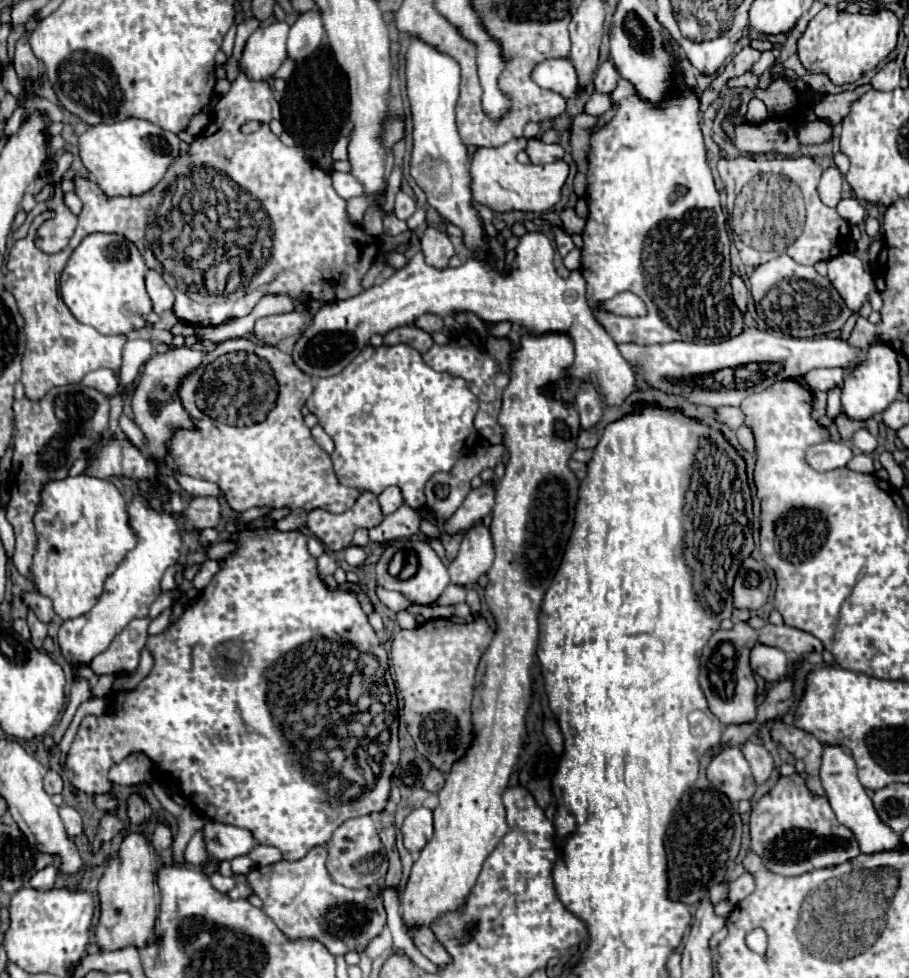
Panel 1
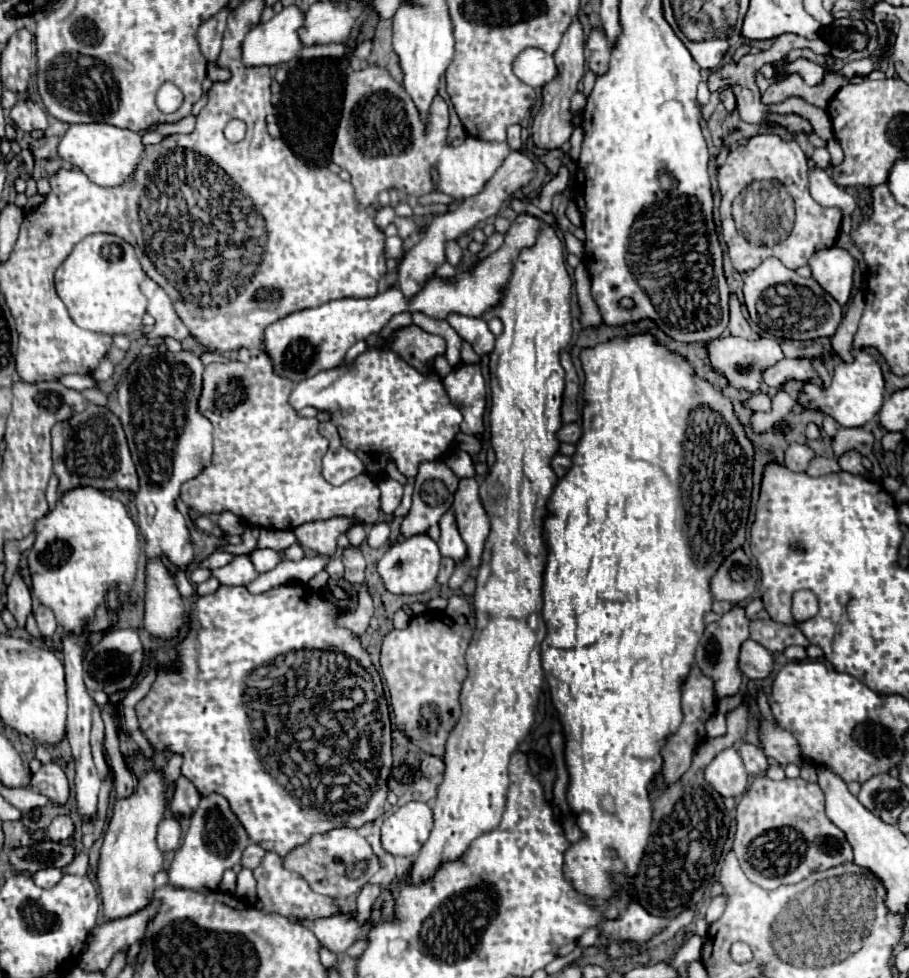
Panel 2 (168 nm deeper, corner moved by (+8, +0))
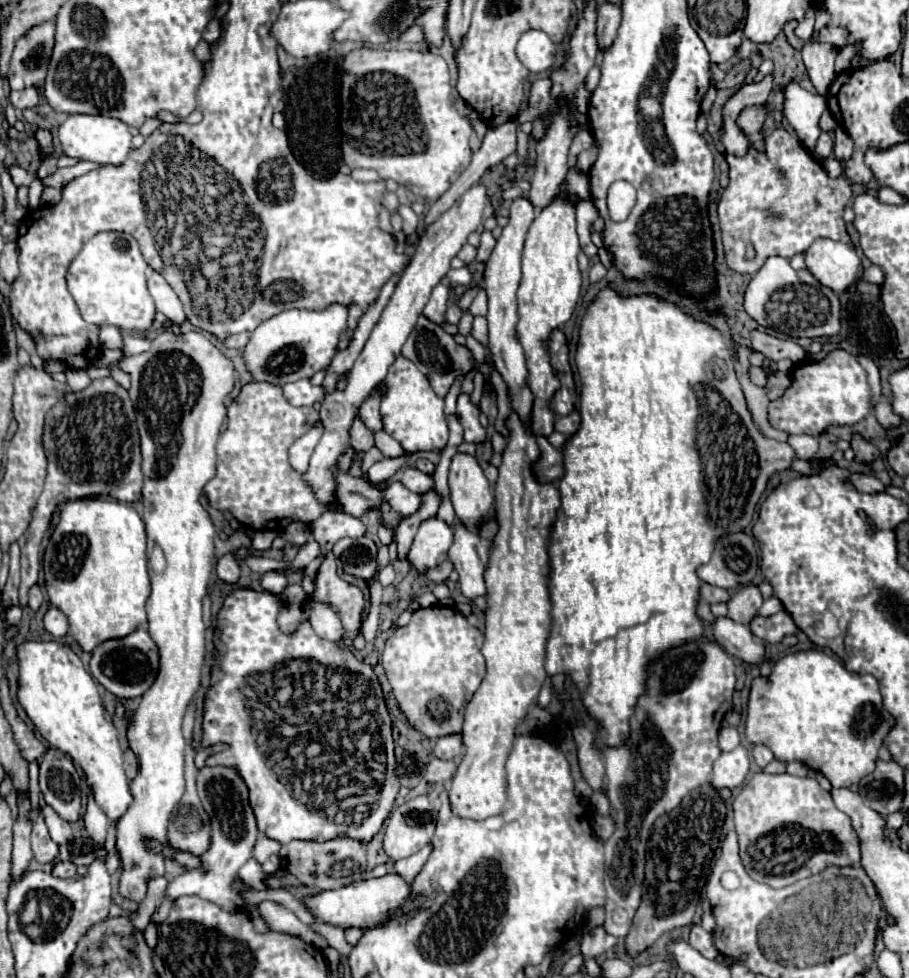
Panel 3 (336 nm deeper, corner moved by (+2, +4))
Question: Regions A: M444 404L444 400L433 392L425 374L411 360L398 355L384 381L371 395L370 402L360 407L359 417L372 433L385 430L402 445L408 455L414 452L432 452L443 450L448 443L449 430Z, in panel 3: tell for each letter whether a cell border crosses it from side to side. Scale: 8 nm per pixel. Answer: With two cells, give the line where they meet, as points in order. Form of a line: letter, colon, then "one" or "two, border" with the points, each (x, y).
A: two, border (381, 385), (385, 387), (379, 406), (383, 428)

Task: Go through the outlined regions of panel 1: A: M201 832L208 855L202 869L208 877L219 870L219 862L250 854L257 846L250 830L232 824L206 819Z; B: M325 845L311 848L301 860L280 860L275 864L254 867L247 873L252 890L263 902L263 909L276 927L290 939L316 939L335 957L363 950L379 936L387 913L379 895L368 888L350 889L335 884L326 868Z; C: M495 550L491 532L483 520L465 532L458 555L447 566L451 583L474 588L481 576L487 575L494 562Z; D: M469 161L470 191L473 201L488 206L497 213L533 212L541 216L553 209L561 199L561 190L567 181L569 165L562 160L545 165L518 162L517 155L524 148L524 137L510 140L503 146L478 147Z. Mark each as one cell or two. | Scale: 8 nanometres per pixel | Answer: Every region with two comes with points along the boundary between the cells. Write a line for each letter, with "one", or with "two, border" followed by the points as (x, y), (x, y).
A: one
B: one
C: one
D: one

